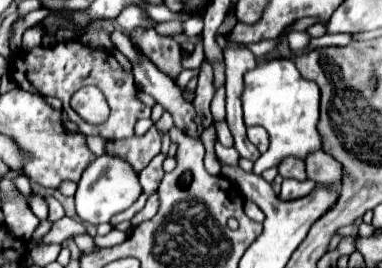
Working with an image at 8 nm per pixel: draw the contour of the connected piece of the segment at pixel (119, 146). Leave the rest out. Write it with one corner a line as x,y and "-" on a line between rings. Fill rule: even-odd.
152,125
150,131
142,137
122,139
122,141
108,141
106,143
106,153
108,155
118,155
126,163
130,163
136,173
140,173
144,167
148,167
152,157
160,153
160,135
158,135
156,127

